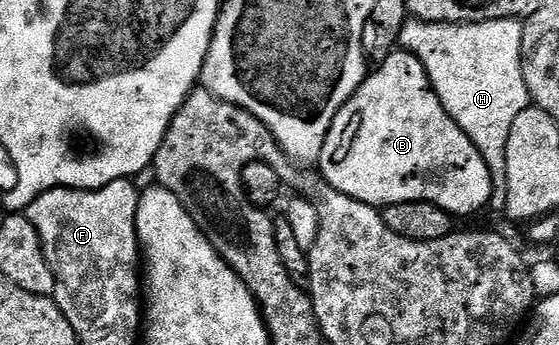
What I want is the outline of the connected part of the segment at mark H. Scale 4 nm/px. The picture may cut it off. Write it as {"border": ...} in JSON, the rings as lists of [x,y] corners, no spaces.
{"border":[[[516,18],[487,22],[420,22],[408,20],[398,37],[398,46],[414,54],[424,64],[428,80],[440,104],[470,137],[484,156],[494,181],[489,209],[505,211],[508,200],[506,149],[508,132],[520,112],[531,105],[522,71],[522,27]]]}

